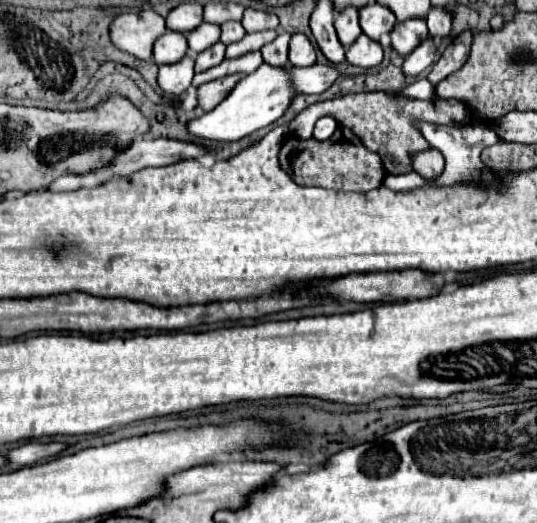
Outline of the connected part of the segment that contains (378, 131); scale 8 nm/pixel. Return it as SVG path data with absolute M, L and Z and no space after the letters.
M370 92L370 94L348 94L326 102L316 102L302 110L292 122L290 132L298 138L310 138L314 124L322 116L334 116L342 126L350 128L368 150L376 152L382 158L382 164L388 174L406 174L412 170L410 154L418 150L431 148L418 130L418 122L428 124L448 124L448 126L460 126L464 122L466 104L456 99L443 99L432 96L430 100L412 100L402 98L392 92Z

